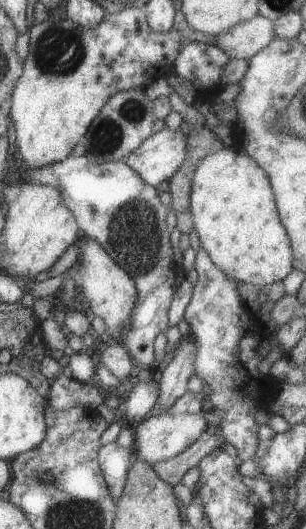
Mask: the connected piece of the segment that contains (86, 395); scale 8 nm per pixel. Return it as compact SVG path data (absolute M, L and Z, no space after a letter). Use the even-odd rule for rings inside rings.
M61 372L51 382L47 400L56 409L71 407L96 409L99 404L103 404L107 399L95 386L75 378L69 379Z

